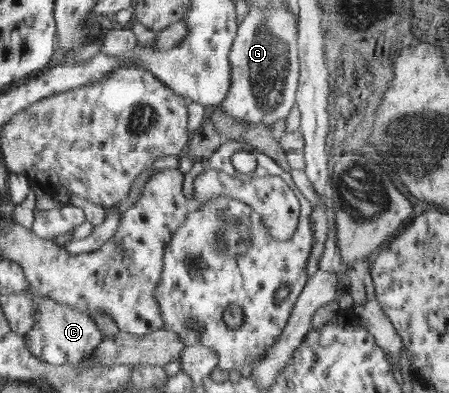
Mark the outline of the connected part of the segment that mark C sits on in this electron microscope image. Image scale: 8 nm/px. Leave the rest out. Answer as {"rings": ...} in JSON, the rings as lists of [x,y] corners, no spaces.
{"rings":[[[37,296],[37,325],[33,326],[33,331],[27,332],[26,345],[32,350],[33,355],[42,362],[53,365],[76,365],[77,361],[91,356],[101,342],[107,339],[97,323],[93,321],[91,315],[83,312],[79,308],[61,304],[51,298]]]}

